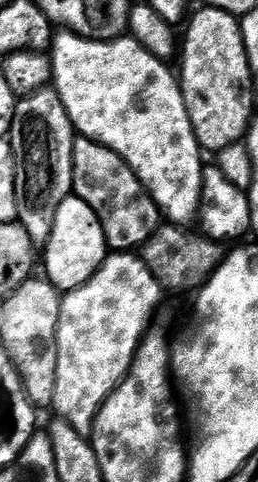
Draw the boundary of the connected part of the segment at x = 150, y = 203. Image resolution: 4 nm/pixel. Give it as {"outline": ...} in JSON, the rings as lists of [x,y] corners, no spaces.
{"outline":[[[120,154],[112,157],[116,169],[108,169],[108,179],[74,179],[73,196],[79,197],[100,219],[106,236],[107,246],[114,251],[134,251],[145,245],[146,241],[160,228],[160,210],[154,198],[146,192],[141,179],[131,165]]]}

